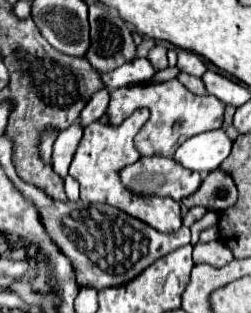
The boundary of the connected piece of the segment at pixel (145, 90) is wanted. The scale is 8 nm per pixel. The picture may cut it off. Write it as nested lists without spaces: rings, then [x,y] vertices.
[[[168,80],[168,82],[156,82],[156,84],[144,84],[144,86],[124,86],[118,88],[110,94],[110,106],[108,106],[108,116],[110,124],[118,124],[126,120],[134,110],[138,108],[148,108],[150,118],[142,126],[142,130],[136,134],[134,144],[136,150],[142,156],[172,156],[176,148],[190,136],[214,130],[222,126],[224,120],[224,104],[214,98],[214,96],[196,96],[192,94],[186,86],[182,86],[178,80]]]

